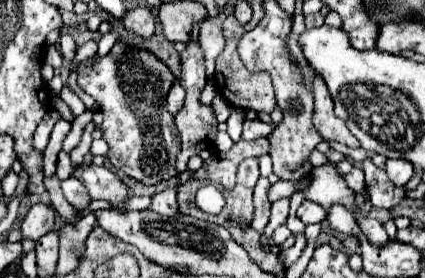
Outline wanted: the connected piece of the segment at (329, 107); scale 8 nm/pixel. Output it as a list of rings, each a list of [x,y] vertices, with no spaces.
[[[317,77],[313,81],[313,95],[315,95],[315,113],[313,113],[313,123],[321,137],[325,141],[339,141],[349,147],[359,147],[359,141],[351,135],[351,131],[345,127],[341,119],[333,113],[333,101],[329,95],[329,89],[325,87],[325,81]]]

